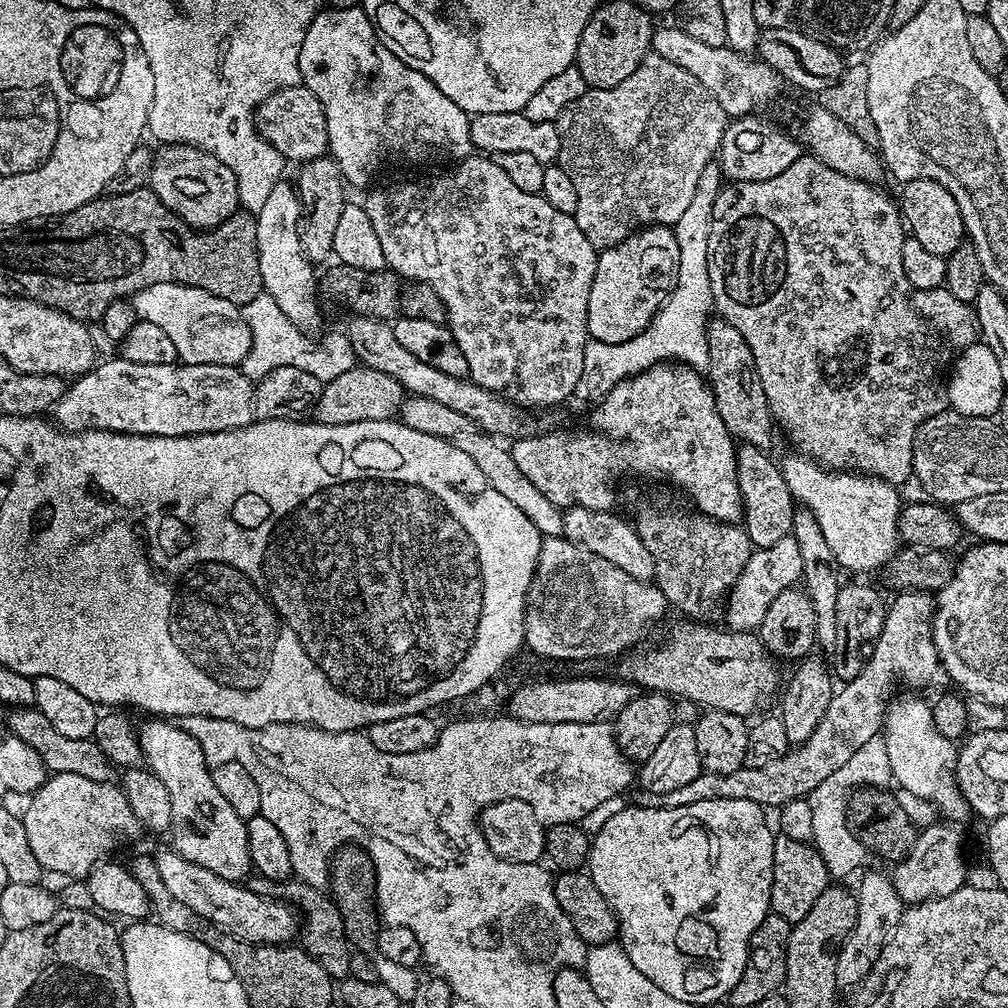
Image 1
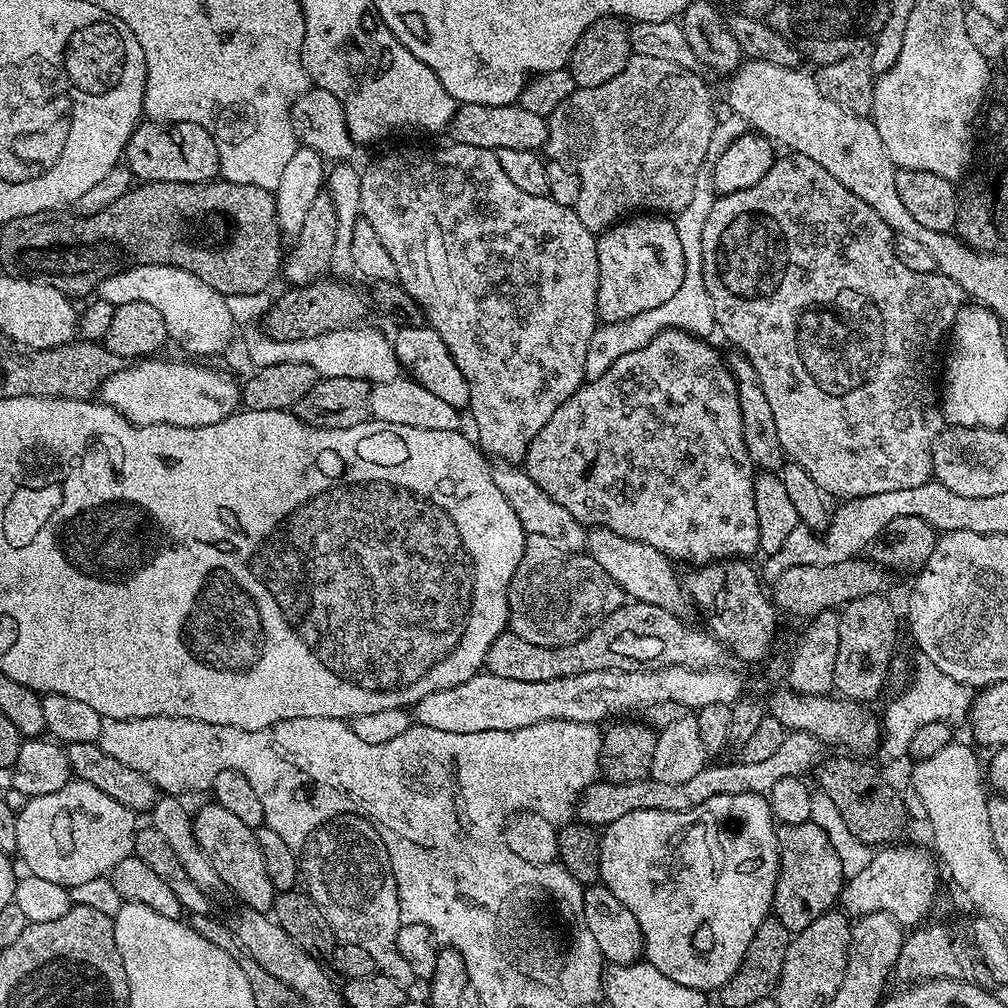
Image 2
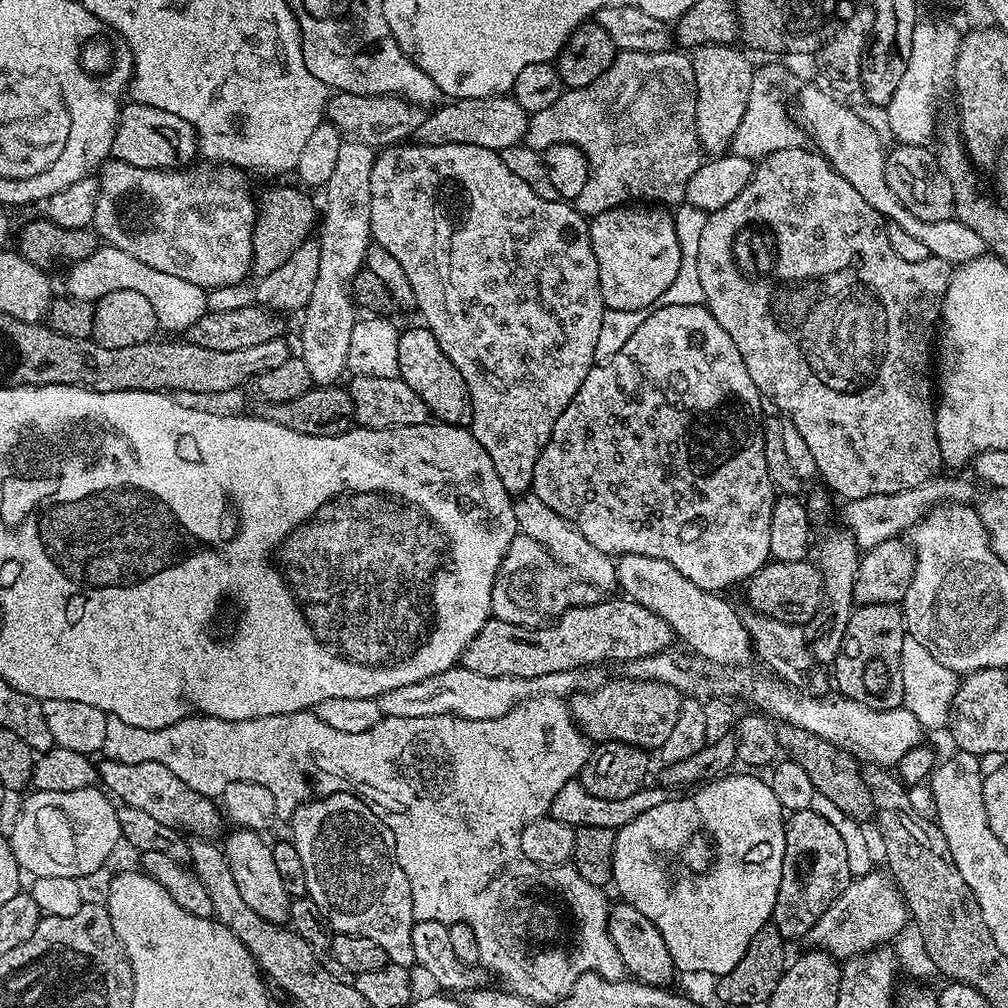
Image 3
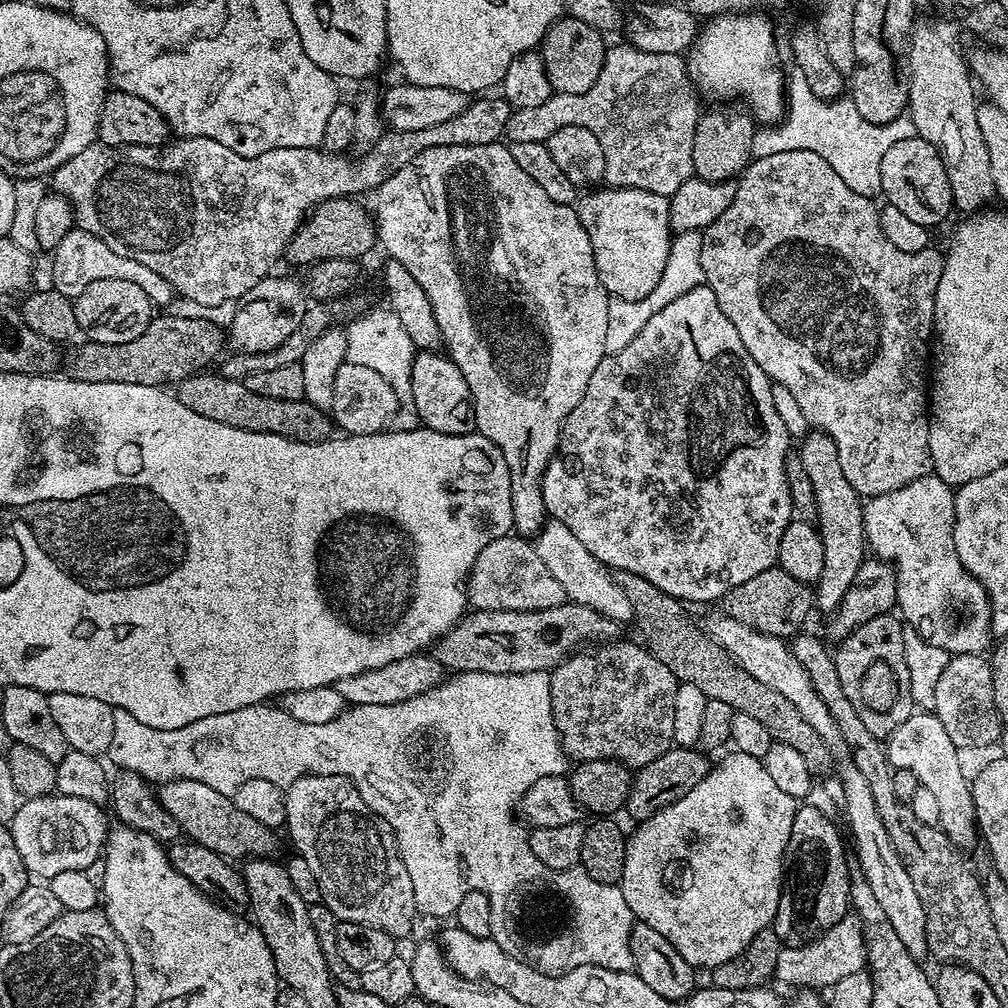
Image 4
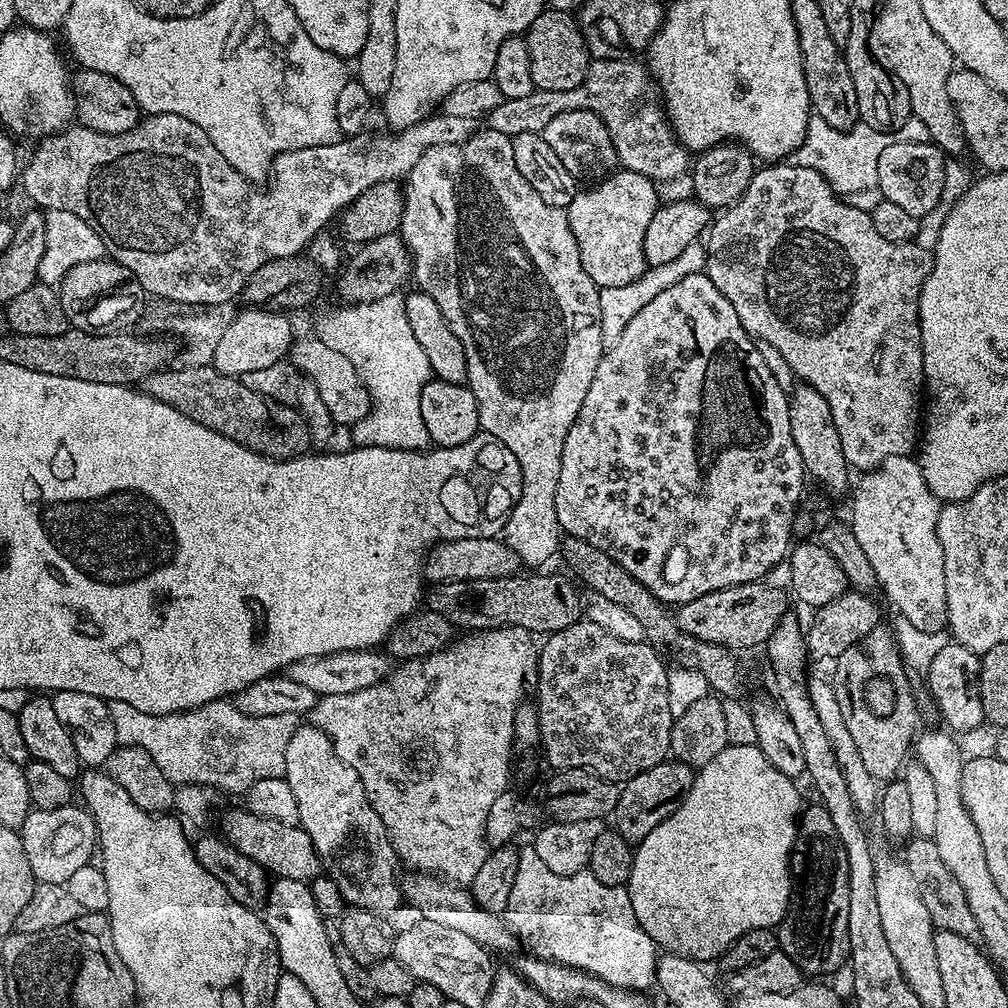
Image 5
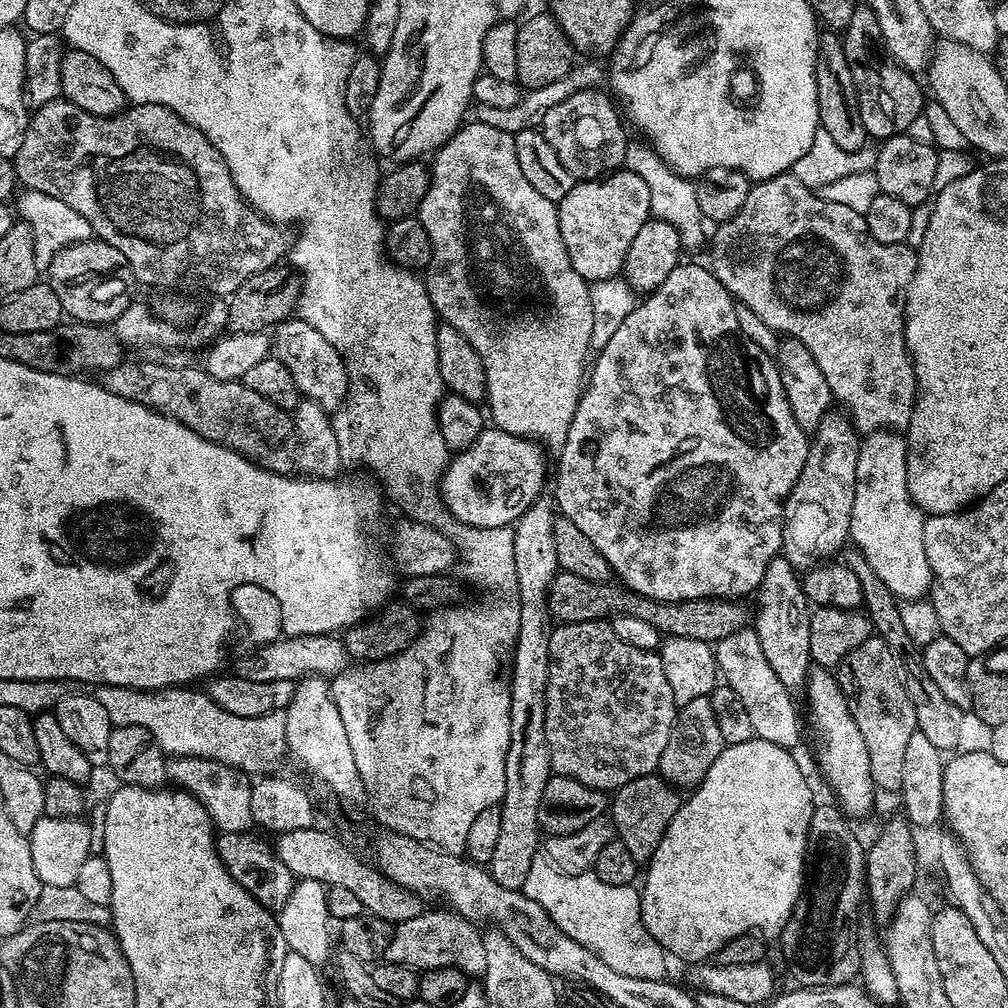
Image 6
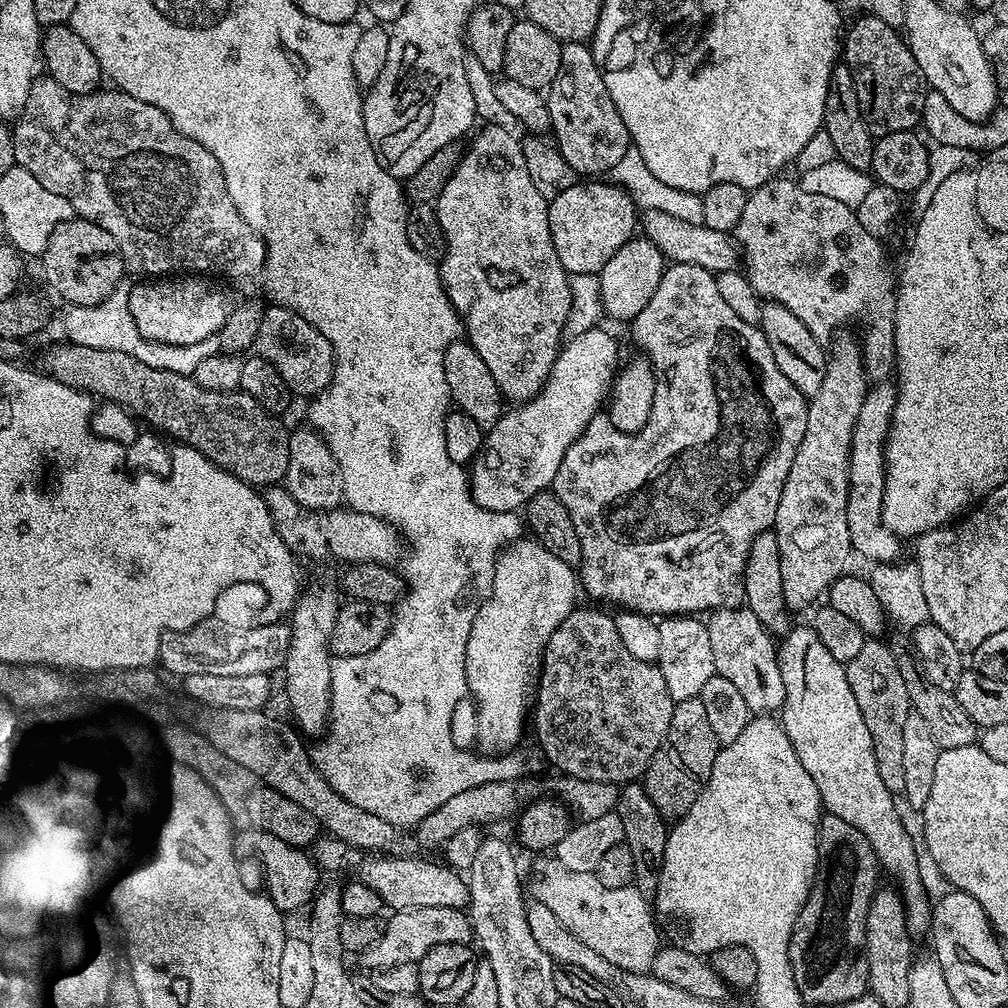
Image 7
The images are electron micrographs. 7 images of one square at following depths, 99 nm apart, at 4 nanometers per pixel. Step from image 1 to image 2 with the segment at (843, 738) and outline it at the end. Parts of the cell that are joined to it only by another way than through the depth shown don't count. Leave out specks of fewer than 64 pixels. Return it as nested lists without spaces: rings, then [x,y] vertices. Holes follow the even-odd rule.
[[[789,731],[785,735],[778,754],[773,754],[771,758],[766,758],[762,762],[709,763],[702,770],[698,770],[694,778],[686,782],[658,782],[651,778],[625,784],[597,782],[580,797],[580,803],[576,805],[576,816],[583,824],[605,828],[610,822],[616,822],[626,814],[634,814],[634,810],[681,812],[694,810],[694,806],[702,806],[702,802],[710,802],[710,798],[722,794],[750,794],[751,792],[766,794],[782,778],[803,777],[811,773],[821,763],[820,751],[822,751],[822,745],[815,736],[805,732]]]

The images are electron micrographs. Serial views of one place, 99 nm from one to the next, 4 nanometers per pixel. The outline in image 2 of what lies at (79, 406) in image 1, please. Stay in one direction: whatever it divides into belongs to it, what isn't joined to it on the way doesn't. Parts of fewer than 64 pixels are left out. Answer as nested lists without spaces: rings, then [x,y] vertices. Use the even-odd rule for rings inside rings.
[[[144,358],[121,366],[113,376],[106,378],[98,393],[99,399],[135,425],[173,424],[187,428],[214,426],[214,422],[222,422],[241,407],[241,385],[224,373],[202,368],[198,362],[171,364],[160,359]]]

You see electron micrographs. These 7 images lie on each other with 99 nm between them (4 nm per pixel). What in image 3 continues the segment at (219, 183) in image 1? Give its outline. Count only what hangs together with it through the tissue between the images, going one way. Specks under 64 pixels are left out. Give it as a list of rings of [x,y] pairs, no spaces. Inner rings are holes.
[[[128,102],[120,109],[120,119],[116,122],[116,133],[112,143],[112,156],[130,166],[143,168],[187,168],[197,159],[198,137],[195,128],[178,114],[158,110],[158,106],[146,106]]]

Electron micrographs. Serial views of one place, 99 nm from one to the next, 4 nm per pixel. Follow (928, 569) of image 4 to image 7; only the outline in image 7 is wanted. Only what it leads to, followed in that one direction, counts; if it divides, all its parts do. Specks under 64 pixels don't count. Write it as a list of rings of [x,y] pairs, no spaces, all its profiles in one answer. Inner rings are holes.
[[[888,382],[871,385],[862,402],[858,422],[854,428],[854,442],[850,446],[850,470],[848,471],[848,501],[846,522],[850,526],[850,542],[853,553],[865,556],[876,564],[891,564],[899,561],[901,537],[886,527],[882,516],[884,497],[884,445],[888,442],[888,431],[896,405],[897,389]]]

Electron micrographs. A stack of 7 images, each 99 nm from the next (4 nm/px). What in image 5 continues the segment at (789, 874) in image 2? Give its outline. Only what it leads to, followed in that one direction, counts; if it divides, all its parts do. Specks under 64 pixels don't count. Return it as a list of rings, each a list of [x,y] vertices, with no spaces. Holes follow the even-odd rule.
[[[814,802],[808,808],[805,807],[801,811],[798,817],[798,823],[796,826],[796,842],[790,853],[790,876],[794,884],[794,891],[788,901],[788,910],[784,913],[783,920],[778,925],[778,948],[779,951],[785,952],[788,957],[793,960],[800,967],[801,973],[810,975],[812,978],[820,978],[823,972],[832,972],[835,968],[840,968],[849,963],[848,951],[850,950],[850,942],[848,941],[848,919],[850,918],[850,870],[846,866],[846,850],[843,848],[842,839],[838,836],[838,832],[835,829],[833,819],[830,818],[830,814],[827,813],[824,805],[820,802]]]

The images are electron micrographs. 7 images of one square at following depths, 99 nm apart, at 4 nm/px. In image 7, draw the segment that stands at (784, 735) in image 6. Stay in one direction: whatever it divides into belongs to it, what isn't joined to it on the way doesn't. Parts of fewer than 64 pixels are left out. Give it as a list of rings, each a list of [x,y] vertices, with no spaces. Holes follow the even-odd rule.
[[[747,606],[717,608],[707,617],[706,623],[718,675],[730,678],[730,682],[738,686],[742,698],[746,698],[749,713],[779,713],[784,706],[786,686],[782,686],[778,644],[771,632],[764,628]]]

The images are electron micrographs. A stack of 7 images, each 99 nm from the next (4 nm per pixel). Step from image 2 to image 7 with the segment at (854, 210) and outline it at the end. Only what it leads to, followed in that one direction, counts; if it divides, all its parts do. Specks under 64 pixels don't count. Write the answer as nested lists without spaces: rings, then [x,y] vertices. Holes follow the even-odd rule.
[[[773,178],[747,193],[748,201],[734,231],[734,239],[742,249],[742,268],[750,286],[754,286],[765,301],[775,301],[793,311],[806,322],[806,330],[822,342],[831,341],[843,324],[861,320],[864,323],[864,370],[873,381],[887,381],[896,367],[894,326],[898,276],[894,268],[892,272],[892,264],[884,253],[885,245],[862,227],[850,206],[822,194],[806,194],[795,179],[784,179]]]

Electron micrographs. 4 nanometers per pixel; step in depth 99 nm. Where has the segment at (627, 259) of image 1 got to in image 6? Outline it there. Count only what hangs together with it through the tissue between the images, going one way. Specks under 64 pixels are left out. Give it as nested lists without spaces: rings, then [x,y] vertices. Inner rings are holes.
[[[617,170],[599,180],[582,180],[573,183],[570,194],[558,202],[558,226],[562,230],[562,242],[566,242],[566,254],[570,254],[570,262],[578,274],[589,282],[610,280],[619,277],[624,270],[626,254],[630,250],[630,242],[638,230],[650,219],[650,189],[646,182],[631,170]]]

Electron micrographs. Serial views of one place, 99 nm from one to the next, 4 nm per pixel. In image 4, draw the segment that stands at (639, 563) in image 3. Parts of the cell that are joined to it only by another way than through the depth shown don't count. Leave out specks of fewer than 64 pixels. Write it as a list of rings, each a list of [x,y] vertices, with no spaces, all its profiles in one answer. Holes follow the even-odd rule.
[[[717,614],[708,621],[703,621],[702,627],[708,637],[722,650],[726,650],[746,674],[758,678],[770,690],[778,690],[782,698],[786,698],[806,718],[806,723],[817,732],[818,738],[826,742],[832,755],[835,775],[840,775],[840,788],[844,791],[844,816],[848,819],[848,828],[852,831],[852,840],[856,843],[855,861],[862,870],[866,882],[870,882],[870,891],[878,898],[878,906],[886,910],[886,918],[890,918],[890,926],[902,938],[902,946],[910,950],[915,960],[923,961],[929,955],[926,942],[926,914],[922,911],[922,902],[914,891],[914,882],[910,882],[910,874],[906,874],[906,866],[902,866],[902,858],[894,850],[894,842],[890,842],[890,834],[886,834],[886,826],[882,826],[882,818],[878,818],[878,806],[874,806],[874,798],[870,794],[870,786],[862,775],[862,770],[852,757],[842,730],[838,730],[838,722],[834,722],[834,714],[822,702],[818,690],[814,690],[814,682],[810,682],[810,674],[794,658],[791,647],[779,636],[767,636],[758,630],[750,630],[750,626],[742,626],[742,622],[734,622],[734,618]]]

